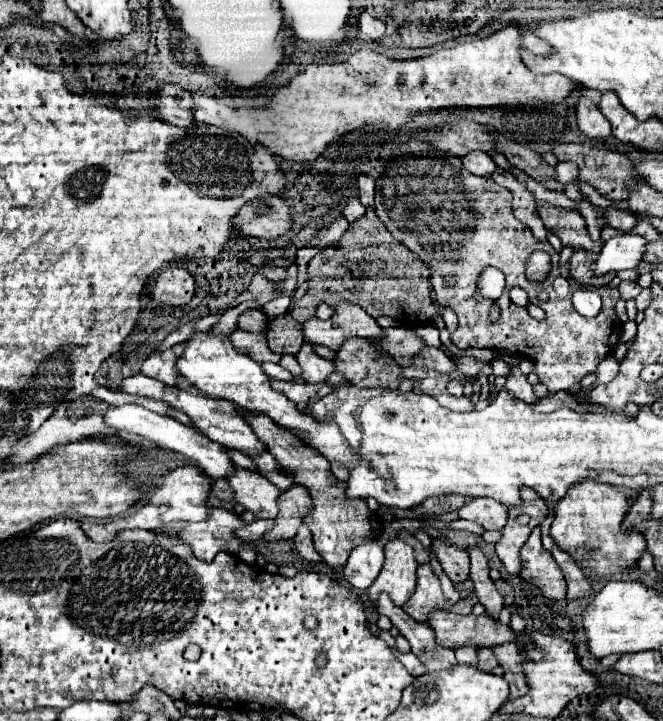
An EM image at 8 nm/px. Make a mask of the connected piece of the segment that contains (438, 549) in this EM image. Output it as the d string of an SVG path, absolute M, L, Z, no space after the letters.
M433 538L433 552L451 582L465 582L469 578L469 552L449 544L443 538Z

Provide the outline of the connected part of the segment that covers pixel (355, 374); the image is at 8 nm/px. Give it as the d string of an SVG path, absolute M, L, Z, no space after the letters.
M349 338L341 350L335 352L333 366L337 372L343 372L351 384L367 388L397 390L403 380L401 366L365 338Z

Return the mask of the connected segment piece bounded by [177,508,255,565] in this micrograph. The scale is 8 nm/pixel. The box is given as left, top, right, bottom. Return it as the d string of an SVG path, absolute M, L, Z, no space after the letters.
M209 508L207 518L201 522L185 522L185 526L177 532L177 538L191 546L193 554L199 560L211 562L217 552L231 552L239 556L243 562L253 565L255 548L253 544L245 544L233 536L243 522L225 508Z

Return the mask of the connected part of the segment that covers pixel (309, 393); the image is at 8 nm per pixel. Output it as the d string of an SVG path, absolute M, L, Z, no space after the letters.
M271 378L271 384L273 384L273 390L283 392L295 404L317 402L317 400L321 400L321 396L327 396L333 390L325 382L319 382L319 384L295 384L295 382L283 382L283 380L277 380L277 378Z

